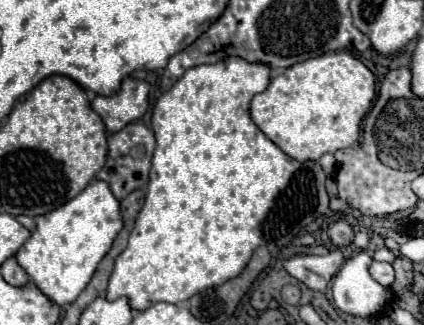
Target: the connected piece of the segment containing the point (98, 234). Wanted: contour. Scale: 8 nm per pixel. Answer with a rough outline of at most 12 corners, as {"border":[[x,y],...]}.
{"border":[[94,179],[34,217],[16,259],[60,307],[90,283],[122,229]]}

